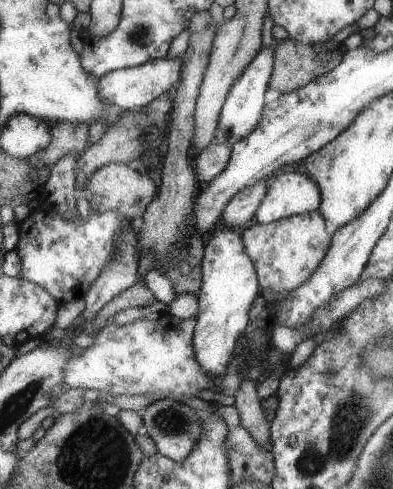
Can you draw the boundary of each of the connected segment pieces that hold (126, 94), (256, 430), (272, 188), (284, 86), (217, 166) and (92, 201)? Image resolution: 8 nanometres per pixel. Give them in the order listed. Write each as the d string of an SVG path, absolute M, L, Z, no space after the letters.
M182 57L164 58L145 63L140 67L129 67L110 72L97 80L100 96L105 103L117 105L123 111L134 111L150 105L164 92L175 90L181 78Z
M245 379L235 396L235 406L239 416L239 424L244 426L253 436L254 441L264 449L272 452L272 432L269 418L265 414L262 399L257 394L258 384Z
M287 169L268 184L267 194L254 222L266 225L290 216L318 211L321 203L321 189L316 181Z
M337 38L329 39L317 46L306 45L295 39L274 43L274 69L270 88L281 93L290 93L307 86L312 80L325 76L343 62L347 48Z
M214 142L194 156L193 165L199 184L210 183L219 176L228 167L232 154L231 145Z
M109 163L97 170L94 176L90 176L80 195L87 200L91 209L94 206L101 208L101 212L113 209L114 211L120 211L133 220L141 221L148 210L149 204L156 199L158 190L157 184L149 176L131 170L125 163Z

